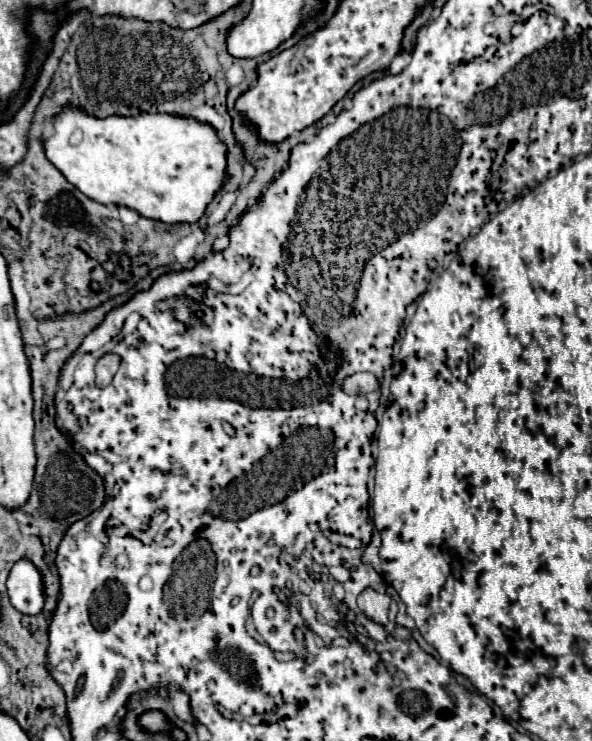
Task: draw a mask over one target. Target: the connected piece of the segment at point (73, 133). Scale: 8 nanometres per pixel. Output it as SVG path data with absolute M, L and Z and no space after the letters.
M63 106L63 110L59 114L53 116L53 136L49 138L43 138L41 144L45 148L45 156L47 160L65 176L67 182L71 182L77 190L81 190L85 196L93 198L95 202L101 202L101 204L115 204L115 206L127 206L127 208L133 208L137 210L143 218L151 218L151 220L161 220L161 222L169 222L169 224L175 224L175 222L197 222L207 204L211 202L211 198L215 196L215 192L223 186L225 182L225 146L219 142L217 138L217 132L207 126L207 124L201 124L201 122L189 122L185 118L179 118L179 116L171 116L171 114L149 114L149 112L143 112L141 116L107 116L107 118L97 118L97 116L89 116L83 108L77 108L77 106Z

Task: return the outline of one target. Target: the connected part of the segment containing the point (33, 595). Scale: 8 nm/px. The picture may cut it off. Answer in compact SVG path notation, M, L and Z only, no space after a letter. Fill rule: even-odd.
M29 558L17 560L15 566L11 568L7 578L7 592L11 604L19 612L27 616L37 616L37 612L43 612L45 606L43 576L41 570Z

